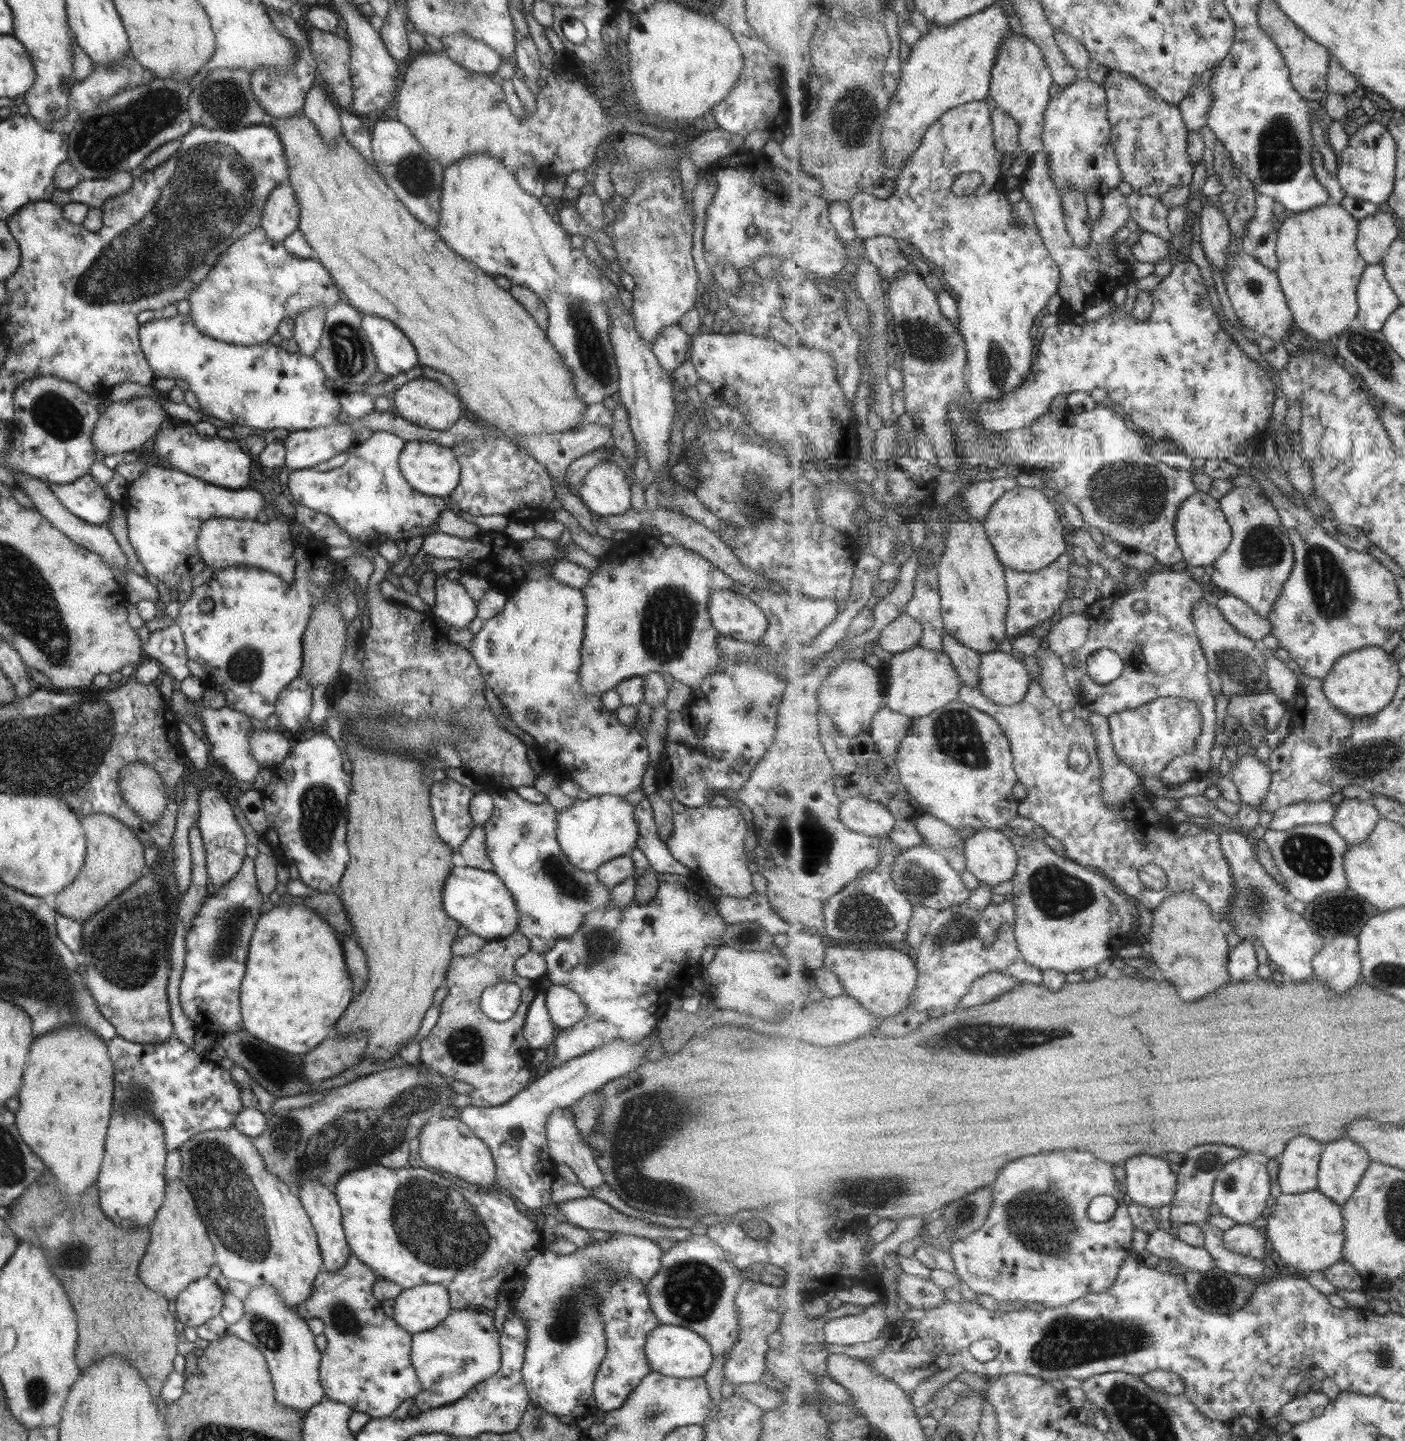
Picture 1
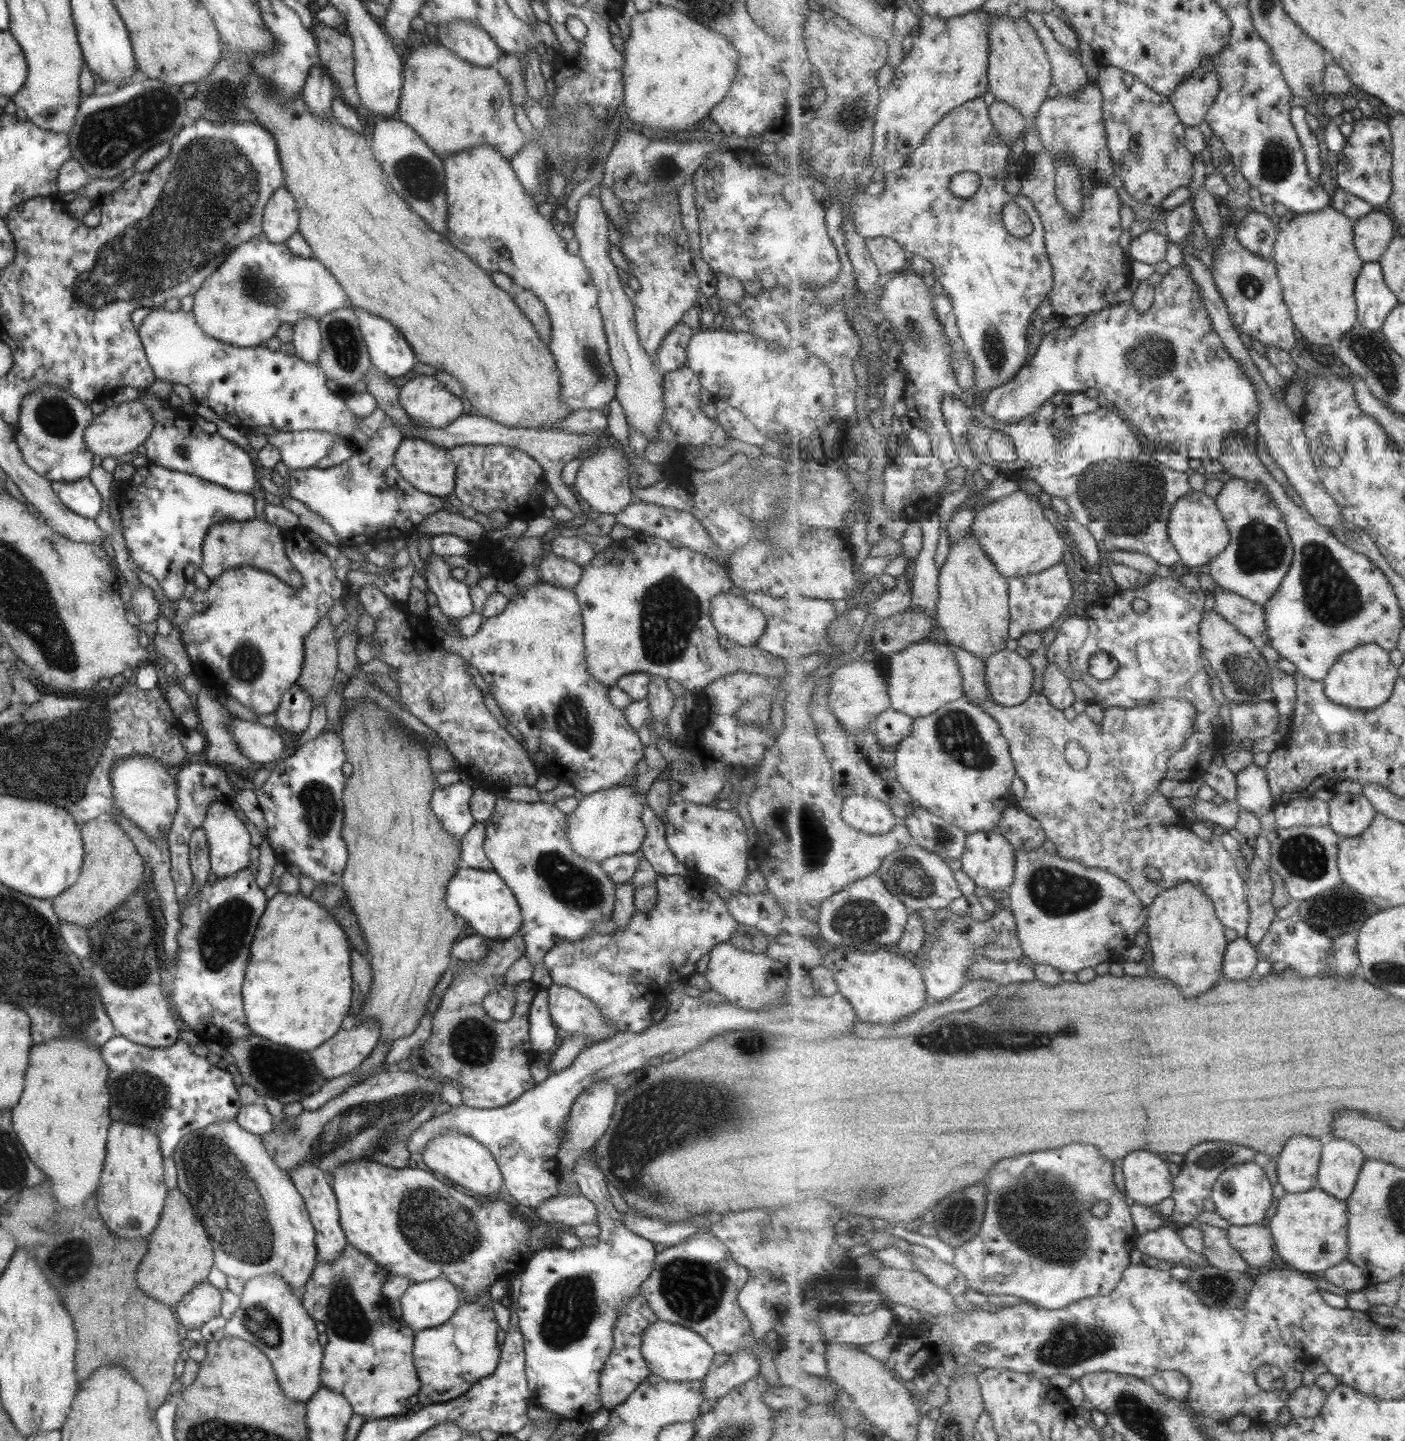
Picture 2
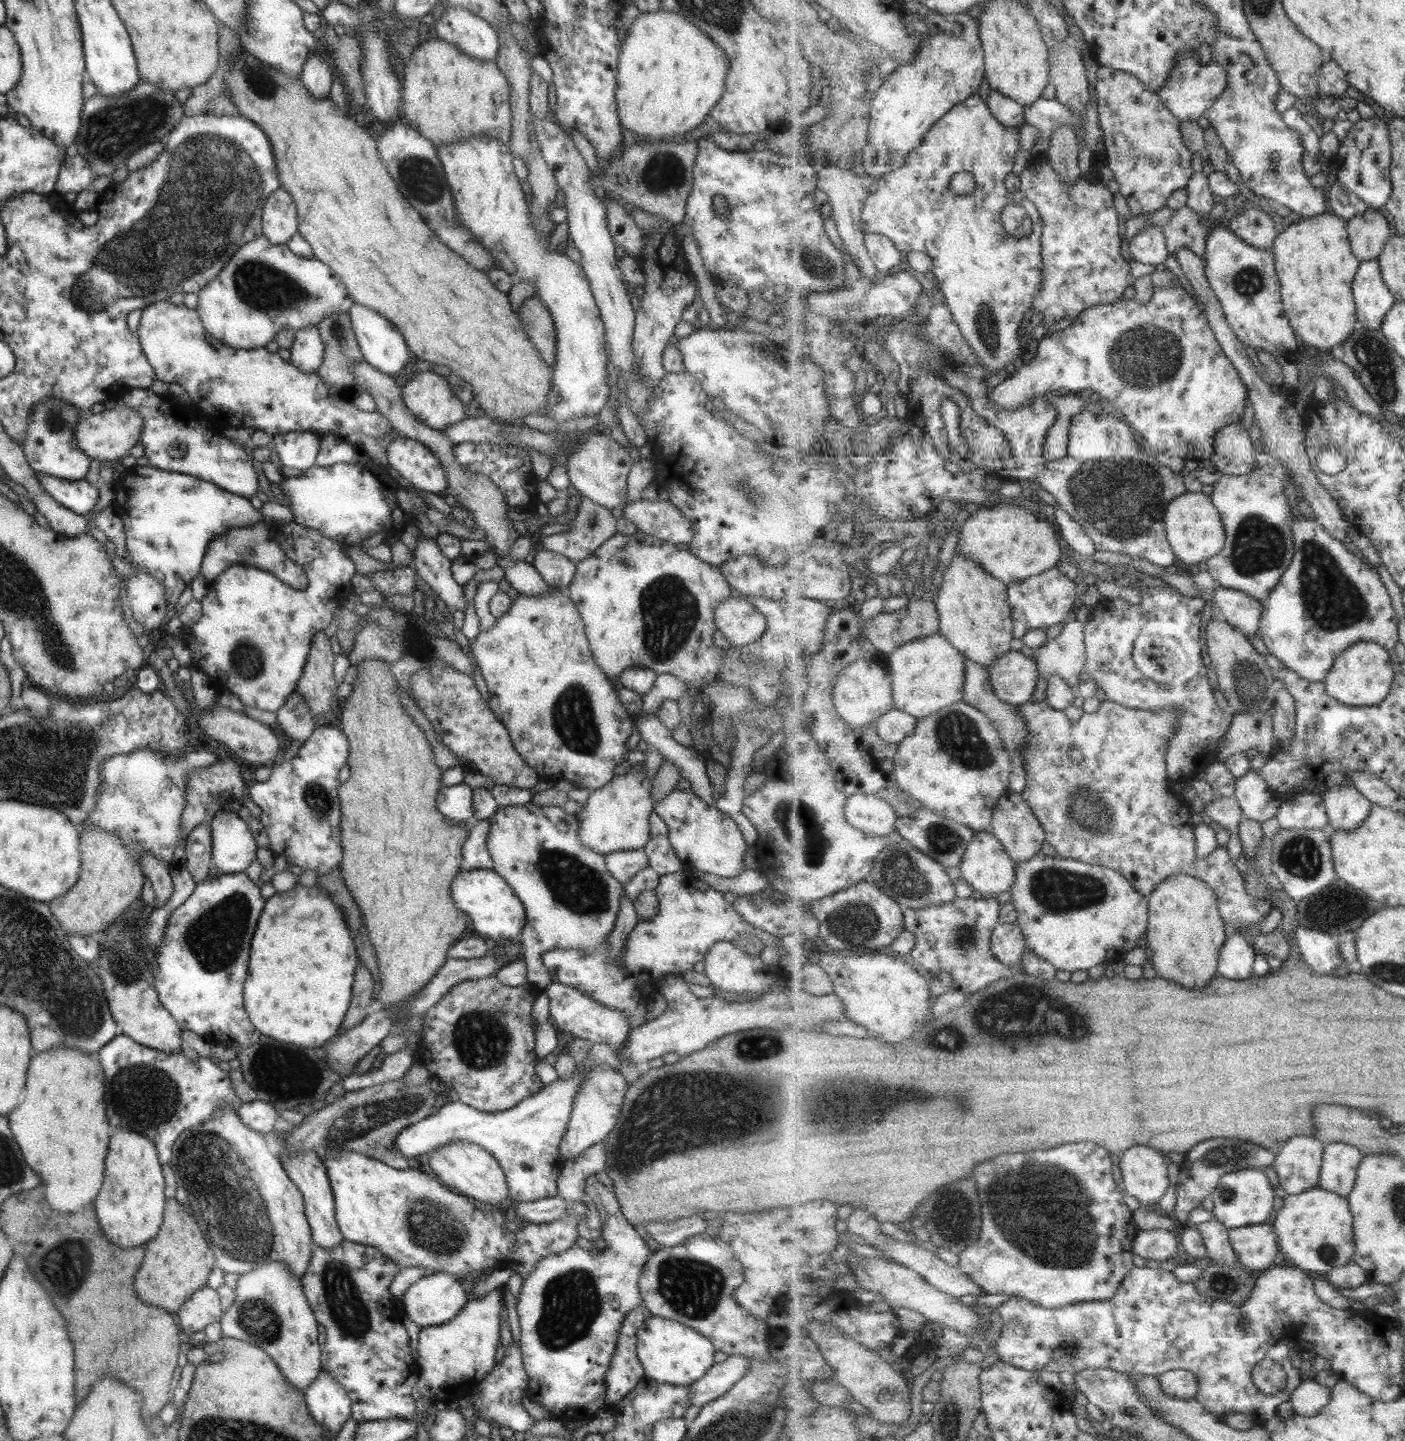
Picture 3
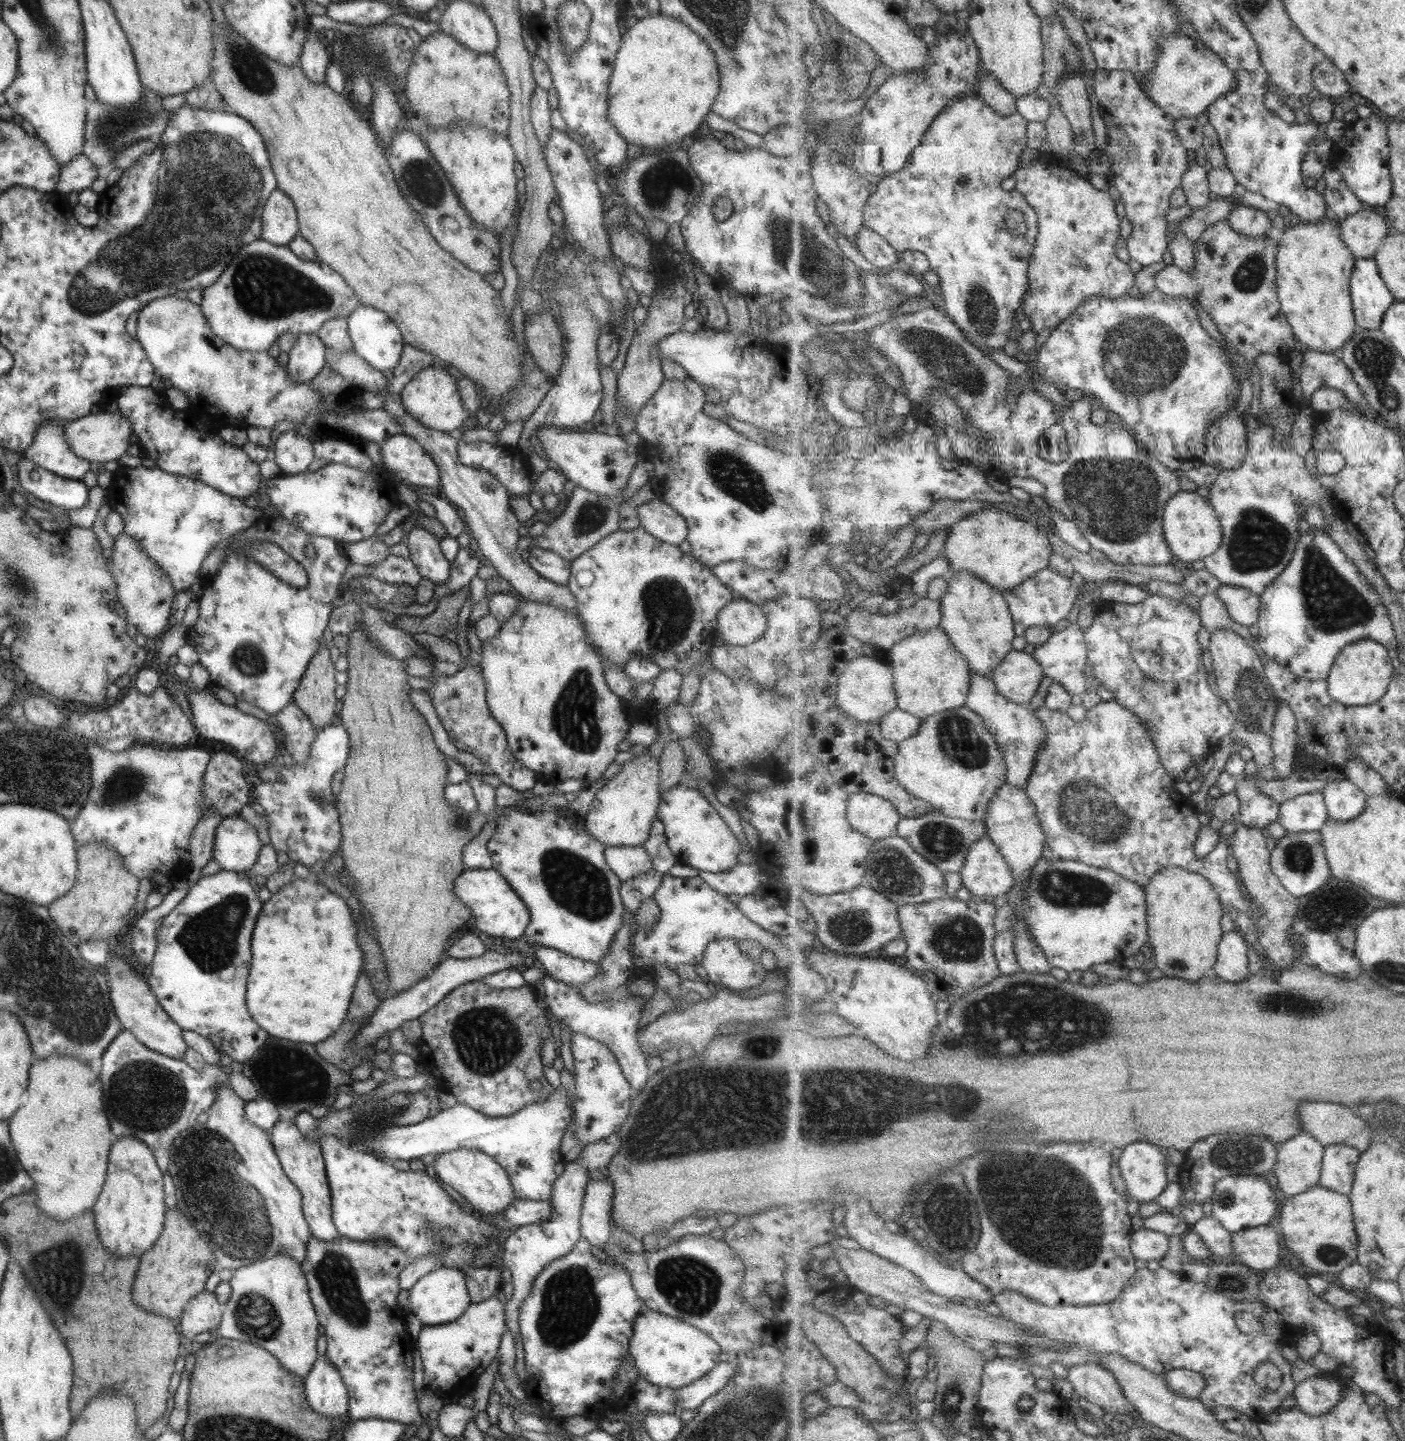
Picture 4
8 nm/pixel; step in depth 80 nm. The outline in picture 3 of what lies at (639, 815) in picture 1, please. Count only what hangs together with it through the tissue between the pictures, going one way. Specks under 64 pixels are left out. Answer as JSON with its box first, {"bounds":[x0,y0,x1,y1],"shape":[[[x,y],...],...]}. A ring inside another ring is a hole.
{"bounds":[642,812,684,875],"shape":[[[652,812],[648,816],[649,837],[642,852],[647,856],[647,866],[657,875],[680,873],[684,869],[668,842],[666,824]]]}

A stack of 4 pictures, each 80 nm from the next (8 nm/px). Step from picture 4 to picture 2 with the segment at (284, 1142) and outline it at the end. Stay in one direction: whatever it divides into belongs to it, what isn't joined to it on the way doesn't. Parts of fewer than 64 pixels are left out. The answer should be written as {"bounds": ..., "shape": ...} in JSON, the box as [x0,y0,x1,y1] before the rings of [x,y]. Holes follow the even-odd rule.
{"bounds":[288,1162,346,1263],"shape":[[[300,1162],[300,1165],[288,1172],[288,1176],[301,1195],[310,1223],[314,1228],[314,1243],[318,1260],[326,1263],[334,1261],[346,1245],[346,1240],[338,1223],[337,1201],[331,1185],[326,1181],[322,1170],[308,1162]]]}

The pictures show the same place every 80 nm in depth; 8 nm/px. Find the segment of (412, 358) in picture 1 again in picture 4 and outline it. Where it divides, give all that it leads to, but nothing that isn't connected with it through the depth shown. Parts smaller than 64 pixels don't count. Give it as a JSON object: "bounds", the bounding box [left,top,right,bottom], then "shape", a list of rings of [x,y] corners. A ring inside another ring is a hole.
{"bounds":[346,304,404,374],"shape":[[[360,304],[349,316],[346,316],[346,329],[352,342],[354,354],[363,359],[373,369],[386,374],[397,366],[404,342],[394,321],[385,313],[376,308]]]}

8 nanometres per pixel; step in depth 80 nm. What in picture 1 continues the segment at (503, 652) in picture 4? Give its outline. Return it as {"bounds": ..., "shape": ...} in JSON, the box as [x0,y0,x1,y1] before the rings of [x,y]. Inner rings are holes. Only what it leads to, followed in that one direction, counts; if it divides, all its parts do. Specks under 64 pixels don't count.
{"bounds":[461,575,649,797],"shape":[[[550,575],[541,577],[538,580],[525,580],[521,582],[517,588],[515,588],[511,597],[507,598],[504,607],[499,614],[482,620],[481,629],[466,646],[461,649],[466,650],[470,657],[475,661],[479,674],[484,681],[487,688],[491,688],[495,696],[498,698],[500,704],[506,709],[508,718],[515,722],[515,726],[519,730],[523,730],[527,736],[531,736],[536,744],[537,754],[541,757],[545,772],[551,772],[558,776],[561,781],[574,782],[578,789],[589,796],[597,796],[602,794],[612,794],[623,797],[629,792],[633,792],[642,784],[643,774],[646,772],[649,758],[647,757],[647,747],[645,746],[644,737],[635,730],[633,726],[621,724],[616,717],[614,711],[606,710],[601,705],[601,699],[599,695],[589,695],[580,692],[580,662],[581,662],[581,644],[583,643],[583,629],[584,629],[584,616],[585,605],[583,604],[583,597],[581,591],[576,588],[571,588],[566,584],[561,584],[556,578]]]}

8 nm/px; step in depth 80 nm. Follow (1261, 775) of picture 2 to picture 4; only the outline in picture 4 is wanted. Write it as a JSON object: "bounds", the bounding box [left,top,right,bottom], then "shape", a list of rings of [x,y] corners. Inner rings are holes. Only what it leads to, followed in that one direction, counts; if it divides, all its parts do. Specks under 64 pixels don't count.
{"bounds":[1235,780,1281,829],"shape":[[[1243,780],[1235,791],[1241,799],[1241,823],[1245,826],[1262,829],[1280,817],[1281,804],[1261,793],[1255,782]]]}

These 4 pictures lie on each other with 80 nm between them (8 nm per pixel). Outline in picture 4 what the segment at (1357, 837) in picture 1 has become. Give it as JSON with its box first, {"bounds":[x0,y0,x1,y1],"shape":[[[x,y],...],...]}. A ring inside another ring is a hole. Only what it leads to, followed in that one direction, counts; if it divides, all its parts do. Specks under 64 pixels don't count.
{"bounds":[1324,779,1368,821],"shape":[[[1349,779],[1326,783],[1324,799],[1331,818],[1350,821],[1364,813],[1368,794]]]}

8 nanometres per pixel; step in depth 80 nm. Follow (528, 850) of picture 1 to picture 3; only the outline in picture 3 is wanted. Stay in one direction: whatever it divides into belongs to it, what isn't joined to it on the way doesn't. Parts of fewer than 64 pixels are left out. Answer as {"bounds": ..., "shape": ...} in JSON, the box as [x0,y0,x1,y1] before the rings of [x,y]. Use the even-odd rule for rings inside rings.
{"bounds":[485,802,623,991],"shape":[[[527,802],[515,806],[498,806],[489,819],[485,850],[492,861],[493,872],[510,886],[523,906],[525,924],[517,937],[520,959],[527,970],[527,983],[542,991],[549,986],[551,977],[542,965],[541,954],[551,949],[580,950],[591,954],[595,946],[606,942],[619,911],[619,897],[623,886],[605,869],[604,856],[579,844],[578,820],[574,813],[568,813],[562,807],[535,806]]]}

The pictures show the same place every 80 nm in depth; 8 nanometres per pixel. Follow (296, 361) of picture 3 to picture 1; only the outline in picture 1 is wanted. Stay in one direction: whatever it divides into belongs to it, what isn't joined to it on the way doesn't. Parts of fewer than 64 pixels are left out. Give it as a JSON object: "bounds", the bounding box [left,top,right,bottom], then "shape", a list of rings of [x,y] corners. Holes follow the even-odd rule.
{"bounds":[292,306,325,357],"shape":[[[310,306],[294,318],[292,337],[298,352],[305,357],[313,357],[319,346],[323,332],[325,306]]]}

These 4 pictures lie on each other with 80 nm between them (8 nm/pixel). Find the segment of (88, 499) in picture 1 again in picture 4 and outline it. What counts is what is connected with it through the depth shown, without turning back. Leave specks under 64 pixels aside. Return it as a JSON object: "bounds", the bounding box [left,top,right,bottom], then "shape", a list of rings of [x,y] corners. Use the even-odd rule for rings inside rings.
{"bounds":[15,457,88,510],"shape":[[[25,457],[16,462],[15,477],[22,492],[59,510],[81,509],[88,501],[88,490],[82,481],[56,477],[40,466],[29,466]]]}

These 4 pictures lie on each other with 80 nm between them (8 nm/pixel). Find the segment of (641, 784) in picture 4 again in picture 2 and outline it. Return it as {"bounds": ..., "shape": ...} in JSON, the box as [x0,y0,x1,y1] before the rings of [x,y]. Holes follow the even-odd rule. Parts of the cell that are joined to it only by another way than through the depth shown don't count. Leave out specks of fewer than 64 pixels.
{"bounds":[565,782,646,864],"shape":[[[634,782],[626,785],[621,783],[588,794],[578,802],[577,808],[568,814],[568,829],[565,834],[571,844],[571,850],[579,858],[600,864],[605,858],[611,858],[617,854],[639,852],[646,832],[640,817],[646,802],[644,796],[637,793],[635,788]]]}

